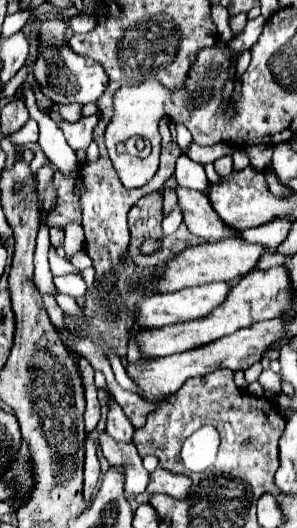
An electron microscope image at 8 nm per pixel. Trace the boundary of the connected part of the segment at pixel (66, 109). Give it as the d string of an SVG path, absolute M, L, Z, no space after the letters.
M53 103L49 109L45 109L45 113L51 117L53 113L59 113L63 119L70 123L75 123L81 119L82 105L78 103L71 103L67 105L59 105L59 103Z

